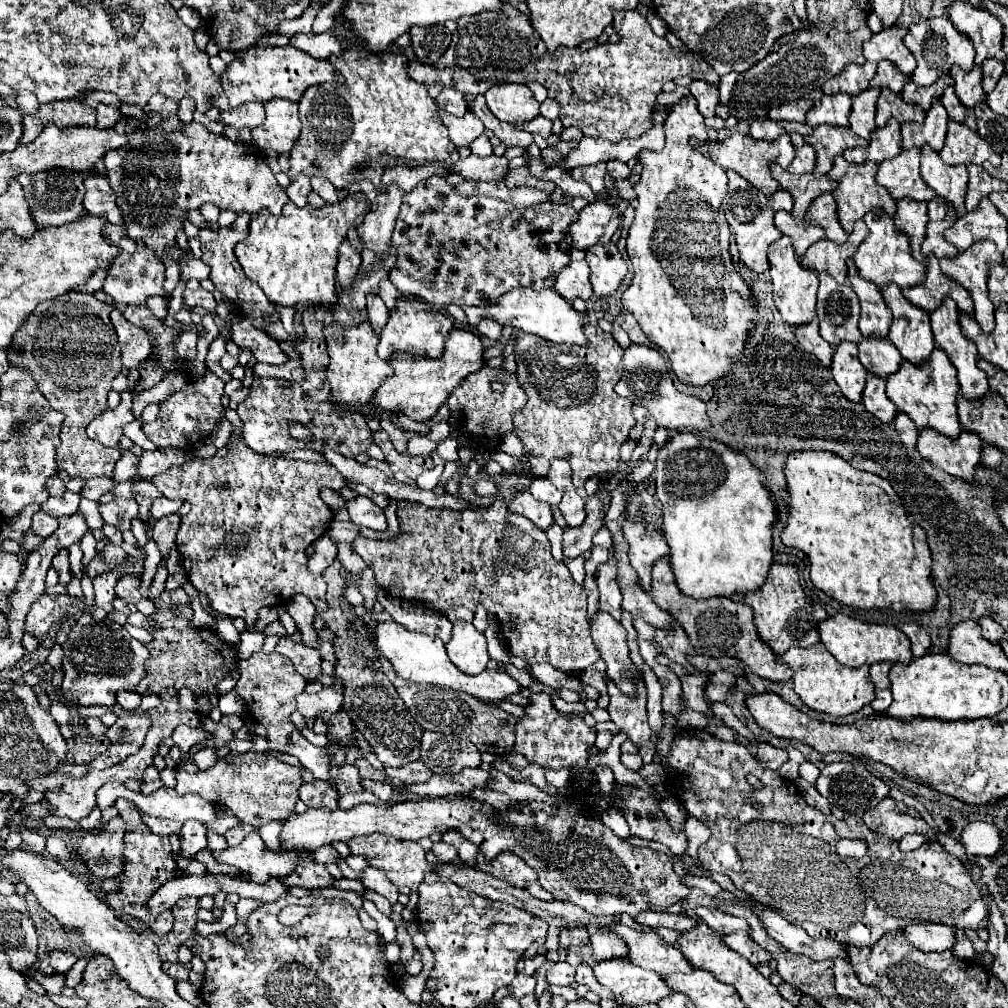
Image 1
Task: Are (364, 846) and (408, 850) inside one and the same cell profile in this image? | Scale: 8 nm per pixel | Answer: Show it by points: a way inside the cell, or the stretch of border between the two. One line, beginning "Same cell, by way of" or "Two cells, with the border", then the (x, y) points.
Same cell, by way of (386, 850)

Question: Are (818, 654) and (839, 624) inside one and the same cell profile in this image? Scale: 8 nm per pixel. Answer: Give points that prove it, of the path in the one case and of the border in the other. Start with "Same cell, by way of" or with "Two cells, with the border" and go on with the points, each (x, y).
Two cells, with the border (820, 642), (844, 665), (855, 668), (863, 667), (864, 665), (869, 666)

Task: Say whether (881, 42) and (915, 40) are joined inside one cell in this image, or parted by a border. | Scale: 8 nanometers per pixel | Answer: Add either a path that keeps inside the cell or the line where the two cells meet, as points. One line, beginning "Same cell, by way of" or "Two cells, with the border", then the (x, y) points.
Two cells, with the border (906, 29), (907, 33), (903, 40), (904, 45), (912, 52), (917, 61), (917, 67), (909, 78)

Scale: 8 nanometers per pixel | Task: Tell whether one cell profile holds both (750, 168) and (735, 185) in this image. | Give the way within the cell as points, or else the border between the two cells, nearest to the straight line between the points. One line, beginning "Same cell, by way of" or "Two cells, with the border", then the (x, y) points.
Two cells, with the border (727, 170), (732, 170), (744, 177), (747, 182), (750, 182), (764, 195), (773, 195), (779, 188)

